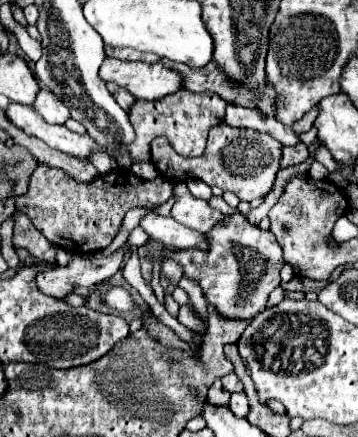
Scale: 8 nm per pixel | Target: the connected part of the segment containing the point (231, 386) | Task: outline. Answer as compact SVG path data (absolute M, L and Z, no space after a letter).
M234 372L222 378L222 386L224 386L228 392L242 392L242 388L244 388L242 382L240 382L240 378L238 378Z

